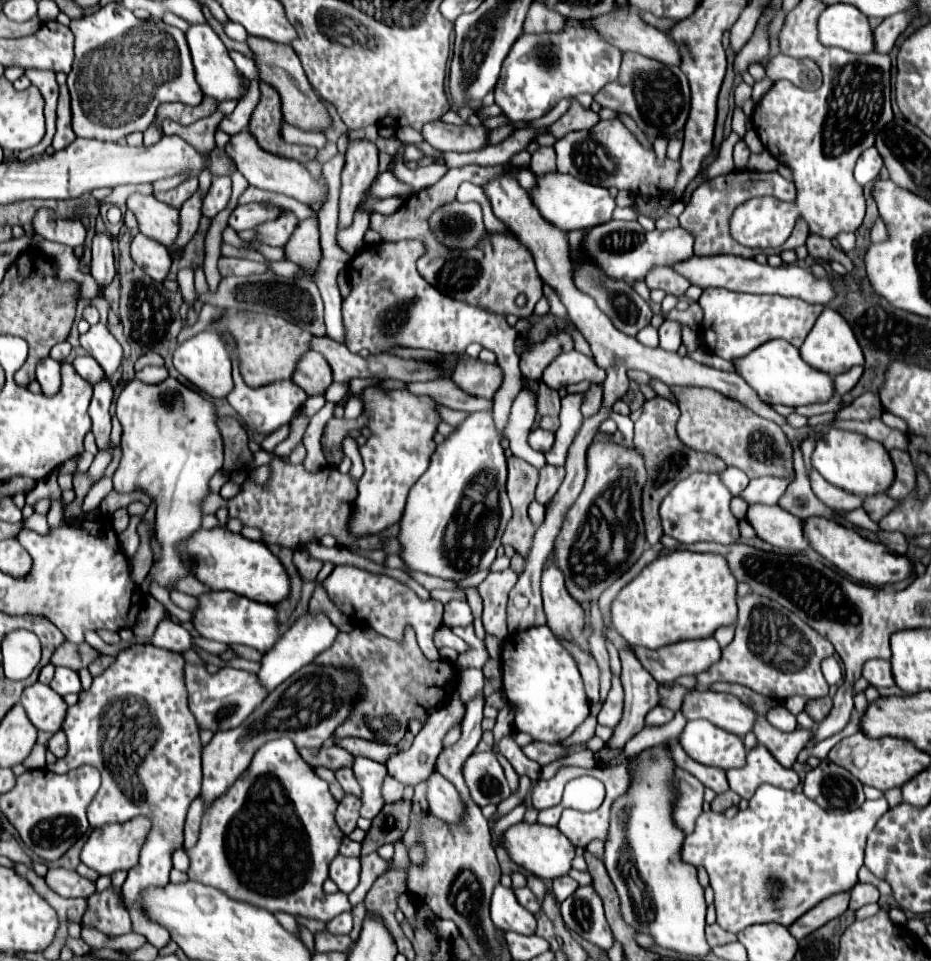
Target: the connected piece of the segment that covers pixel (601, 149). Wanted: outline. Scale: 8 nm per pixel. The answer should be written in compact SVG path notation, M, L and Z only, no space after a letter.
M599 121L589 131L573 131L561 137L555 145L557 153L557 171L569 173L579 181L587 181L591 185L599 187L617 187L627 189L635 195L661 195L665 189L669 189L675 183L675 177L679 173L679 161L665 159L663 165L657 165L655 153L647 151L639 145L639 141L631 135L631 131L619 121Z

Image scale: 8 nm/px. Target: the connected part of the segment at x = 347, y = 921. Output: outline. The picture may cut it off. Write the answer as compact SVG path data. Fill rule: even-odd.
M351 911L341 913L341 915L337 915L335 919L331 919L327 923L327 931L333 933L333 935L339 935L339 933L347 935L351 929L353 929L353 915L351 915Z

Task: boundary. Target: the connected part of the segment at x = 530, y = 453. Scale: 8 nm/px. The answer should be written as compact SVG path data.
M523 389L519 391L519 395L513 401L511 407L511 415L507 421L507 427L503 429L503 437L509 439L509 449L513 451L513 455L525 459L527 463L535 465L537 469L541 469L547 461L543 453L537 453L535 449L529 447L527 443L527 435L535 423L535 397Z

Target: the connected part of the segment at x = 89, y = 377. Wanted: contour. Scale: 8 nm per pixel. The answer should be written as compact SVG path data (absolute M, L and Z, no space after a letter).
M79 355L79 357L75 357L71 365L73 365L75 371L77 371L85 381L89 381L89 383L99 381L99 379L105 375L103 369L99 369L99 363L97 363L93 357L89 357L89 355Z

